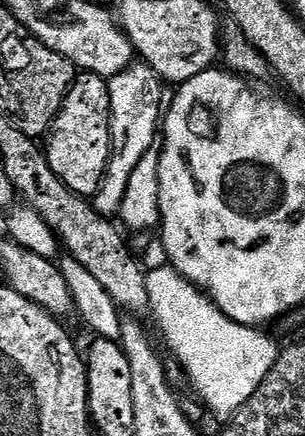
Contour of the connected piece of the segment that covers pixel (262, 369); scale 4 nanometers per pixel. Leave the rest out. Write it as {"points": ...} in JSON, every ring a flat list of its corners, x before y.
{"points":[[164,266,164,268,150,269,147,272,147,289,151,303,150,315,155,315,155,320,159,323,172,354,179,359,179,364,187,371,192,386,199,391,198,399,210,411,212,408,217,415,223,416,222,418,230,417,245,402,249,402,249,398,259,389,261,382,267,379,269,370,279,357,280,345,275,345,263,333,266,331,258,327,233,322,212,302,210,296,187,281,176,268]]}

